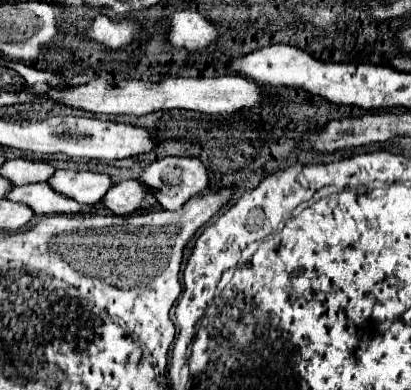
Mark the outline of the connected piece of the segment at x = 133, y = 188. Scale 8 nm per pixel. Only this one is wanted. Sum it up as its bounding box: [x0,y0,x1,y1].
[101,181,157,215]

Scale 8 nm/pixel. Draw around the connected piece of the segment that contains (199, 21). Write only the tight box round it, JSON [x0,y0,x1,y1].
[169,9,217,49]

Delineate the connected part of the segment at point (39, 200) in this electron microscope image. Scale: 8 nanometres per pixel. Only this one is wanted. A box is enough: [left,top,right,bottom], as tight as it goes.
[5,183,93,215]

